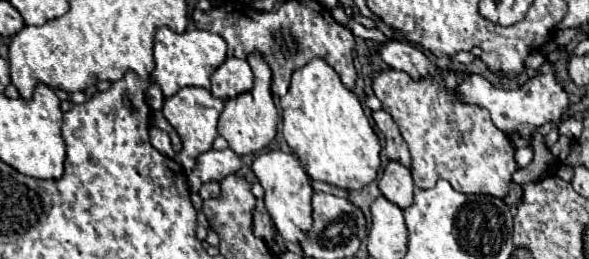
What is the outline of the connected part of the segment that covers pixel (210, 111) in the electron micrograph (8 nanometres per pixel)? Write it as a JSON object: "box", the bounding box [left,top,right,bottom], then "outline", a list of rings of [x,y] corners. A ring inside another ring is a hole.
{"box":[162,86,224,172],"outline":[[[194,86],[192,88],[182,88],[178,94],[164,100],[162,112],[164,112],[166,120],[174,126],[174,130],[180,134],[180,138],[184,142],[184,148],[178,154],[178,158],[180,158],[180,164],[186,168],[186,172],[190,172],[196,166],[196,158],[202,152],[212,148],[212,142],[218,136],[216,124],[218,124],[222,108],[224,108],[224,102],[220,98],[214,98],[210,94],[210,90],[194,88]]]}

